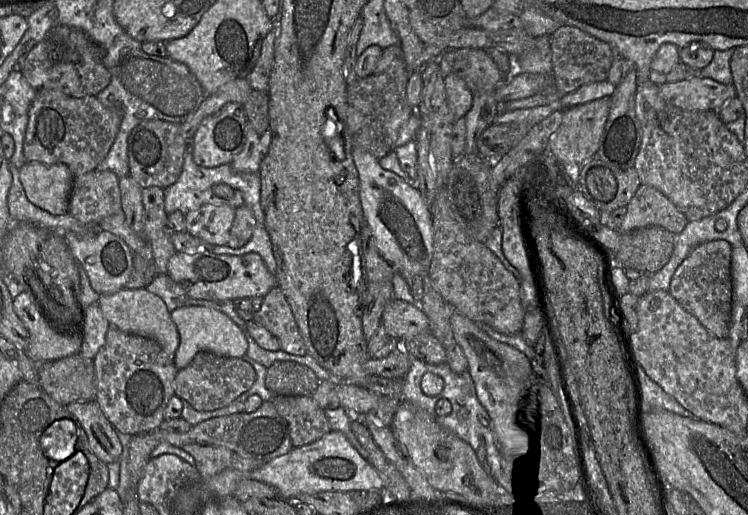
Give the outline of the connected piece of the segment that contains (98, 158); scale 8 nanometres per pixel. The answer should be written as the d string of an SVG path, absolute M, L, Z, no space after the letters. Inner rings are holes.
M50 89L37 91L28 114L23 149L26 162L36 161L47 165L62 163L69 167L74 176L97 169L108 155L123 119L121 108L109 108L103 105L96 96L76 98Z

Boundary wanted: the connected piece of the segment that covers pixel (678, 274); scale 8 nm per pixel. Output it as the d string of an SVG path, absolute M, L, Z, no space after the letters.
M713 240L697 245L676 269L668 292L679 305L695 316L715 337L729 337L732 310L731 253L732 246L725 240Z

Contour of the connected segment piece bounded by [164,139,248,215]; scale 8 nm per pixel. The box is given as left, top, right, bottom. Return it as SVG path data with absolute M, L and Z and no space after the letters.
M192 139L189 141L190 146L186 150L184 155L183 169L179 179L174 184L164 189L165 191L164 204L165 204L165 210L168 215L174 211L181 211L184 215L186 215L187 213L194 211L204 205L226 204L226 202L228 202L228 199L223 199L216 196L212 190L213 186L221 183L226 184L220 180L230 179L230 177L233 177L236 174L239 175L248 174L248 173L236 172L230 166L230 164L220 165L212 168L206 168L197 165L193 159L191 142Z

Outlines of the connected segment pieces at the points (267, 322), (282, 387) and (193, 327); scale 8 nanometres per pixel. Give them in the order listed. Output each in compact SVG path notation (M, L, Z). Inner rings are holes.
M274 287L263 297L260 309L253 313L252 321L275 336L282 351L298 356L307 354L291 307L279 287Z
M275 361L266 368L265 385L278 396L312 396L320 380L307 366L293 361Z
M184 306L171 313L177 326L180 342L174 355L178 370L185 368L199 352L211 352L220 356L242 358L247 352L248 342L242 330L226 314L208 307Z

